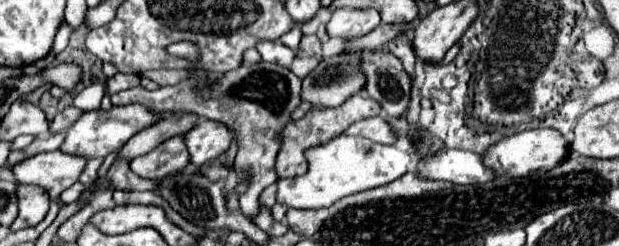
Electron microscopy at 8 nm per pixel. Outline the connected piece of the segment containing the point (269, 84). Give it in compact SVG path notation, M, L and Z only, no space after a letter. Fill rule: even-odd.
M255 63L255 65L241 65L229 73L223 73L213 87L209 87L213 95L209 99L201 99L197 91L193 91L193 83L181 81L179 85L161 87L157 91L147 91L143 87L133 87L127 91L119 91L111 95L111 103L119 105L133 105L141 103L149 107L149 111L169 111L169 113L183 113L191 111L207 119L227 123L235 133L235 143L239 143L239 151L235 157L235 171L237 183L247 183L247 191L239 193L239 209L247 219L253 219L259 211L259 195L265 187L277 181L275 173L275 157L279 151L279 133L291 121L291 111L301 103L301 79L295 77L289 69L275 65L275 63ZM273 89L275 89L275 105L273 105Z

